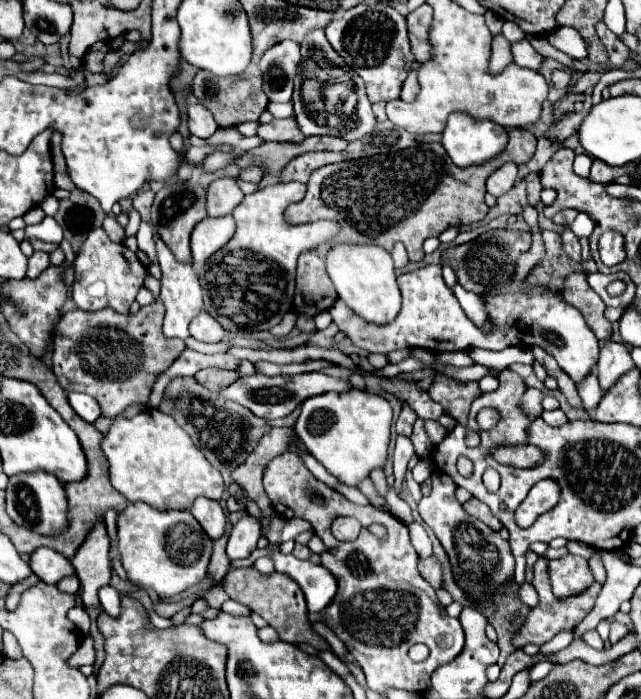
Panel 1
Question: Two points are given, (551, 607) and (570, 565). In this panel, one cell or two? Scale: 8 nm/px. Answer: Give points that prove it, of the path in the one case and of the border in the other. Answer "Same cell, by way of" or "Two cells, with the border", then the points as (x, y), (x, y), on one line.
Two cells, with the border (549, 561), (552, 591), (558, 599), (567, 601), (576, 599), (578, 595), (584, 593), (595, 581)

